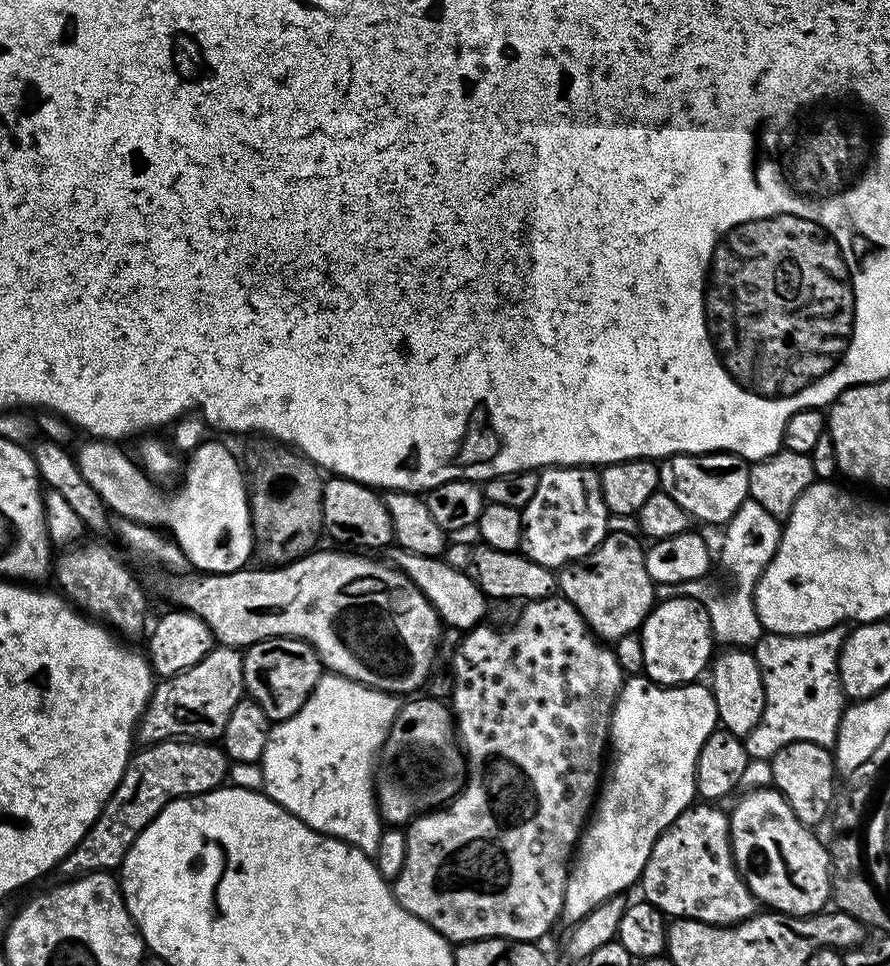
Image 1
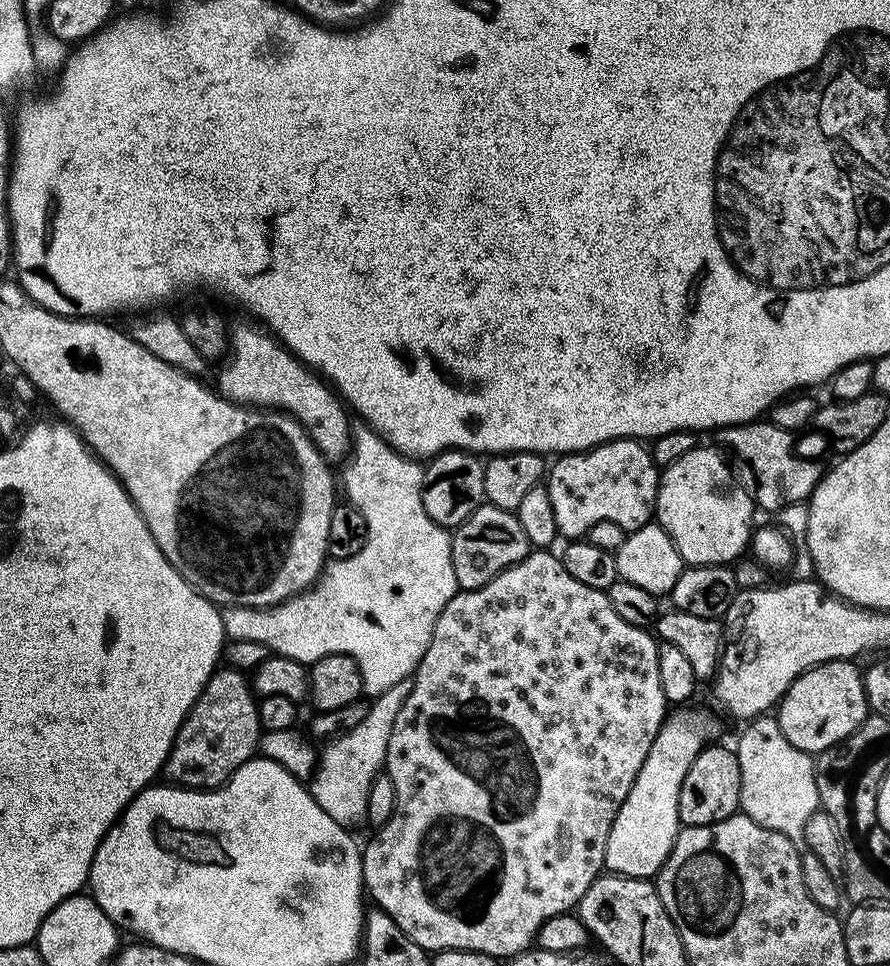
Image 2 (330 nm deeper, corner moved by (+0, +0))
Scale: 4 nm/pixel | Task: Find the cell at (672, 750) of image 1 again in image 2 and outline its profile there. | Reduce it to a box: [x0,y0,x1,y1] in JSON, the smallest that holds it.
[604,706,709,877]

